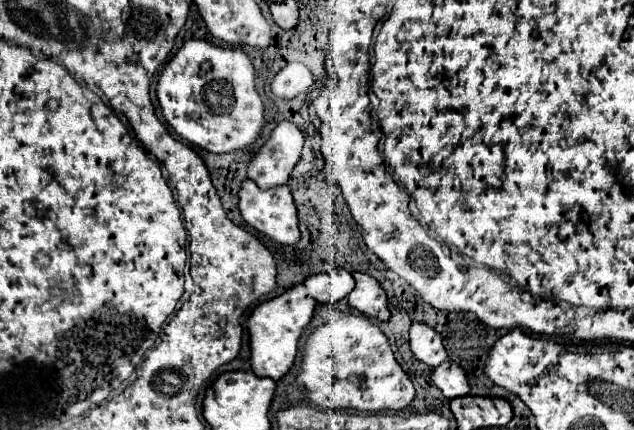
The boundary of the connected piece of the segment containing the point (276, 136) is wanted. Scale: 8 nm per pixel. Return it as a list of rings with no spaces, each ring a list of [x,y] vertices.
[[[282,120],[248,164],[248,178],[264,190],[286,184],[292,168],[302,156],[302,148],[304,134],[300,128],[288,120]]]

